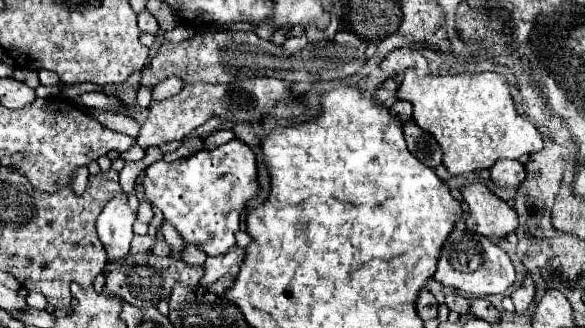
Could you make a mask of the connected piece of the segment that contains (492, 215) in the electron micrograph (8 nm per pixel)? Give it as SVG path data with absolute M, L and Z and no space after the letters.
M481 181L461 187L463 199L469 205L467 229L485 237L505 237L517 229L517 213L501 197L491 193Z

